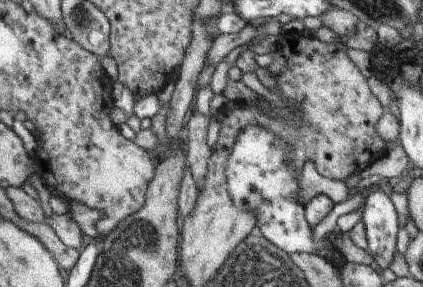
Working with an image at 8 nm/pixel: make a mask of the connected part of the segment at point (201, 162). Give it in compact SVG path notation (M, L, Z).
M192 110L185 122L187 136L186 160L199 192L203 192L208 162L212 155L212 149L207 144L207 127L210 121L207 116L199 114L197 110Z

